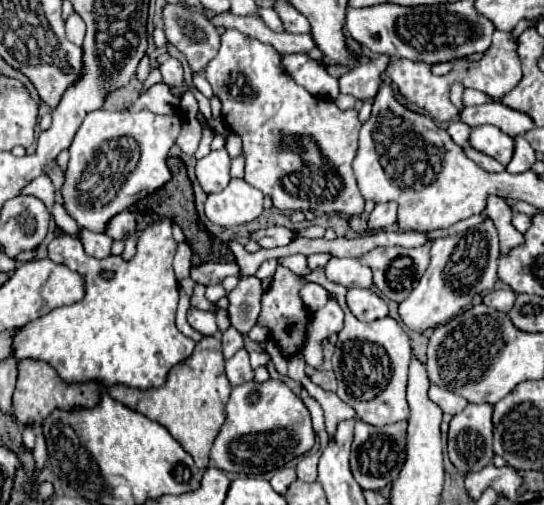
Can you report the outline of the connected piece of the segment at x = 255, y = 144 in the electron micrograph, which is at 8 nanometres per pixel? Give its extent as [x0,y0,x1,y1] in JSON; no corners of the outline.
[206,30,364,216]

